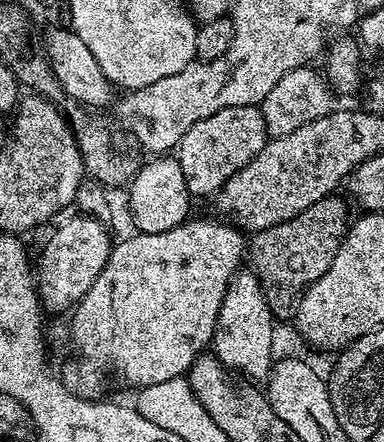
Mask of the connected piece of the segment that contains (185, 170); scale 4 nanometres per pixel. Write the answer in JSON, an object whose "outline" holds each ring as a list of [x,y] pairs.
{"outline":[[[230,106],[226,110],[218,110],[218,114],[210,114],[210,118],[202,118],[202,122],[194,122],[194,126],[182,134],[174,152],[176,161],[182,166],[182,178],[186,178],[189,193],[199,198],[208,195],[211,197],[219,192],[220,187],[238,170],[242,170],[242,166],[246,166],[246,162],[250,162],[250,158],[254,158],[269,139],[266,122],[256,106]]]}

